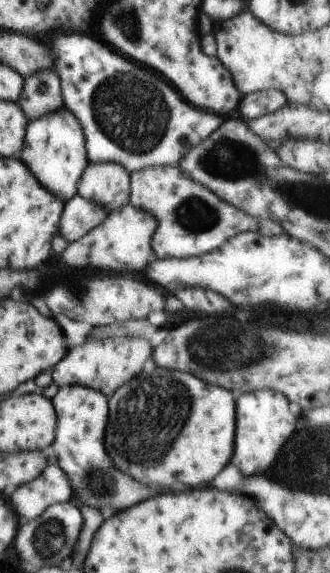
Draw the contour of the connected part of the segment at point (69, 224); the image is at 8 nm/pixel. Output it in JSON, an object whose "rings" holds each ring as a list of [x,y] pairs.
{"rings":[[[75,195],[69,202],[64,203],[57,235],[63,236],[69,244],[77,242],[107,218],[108,214],[103,206]]]}

